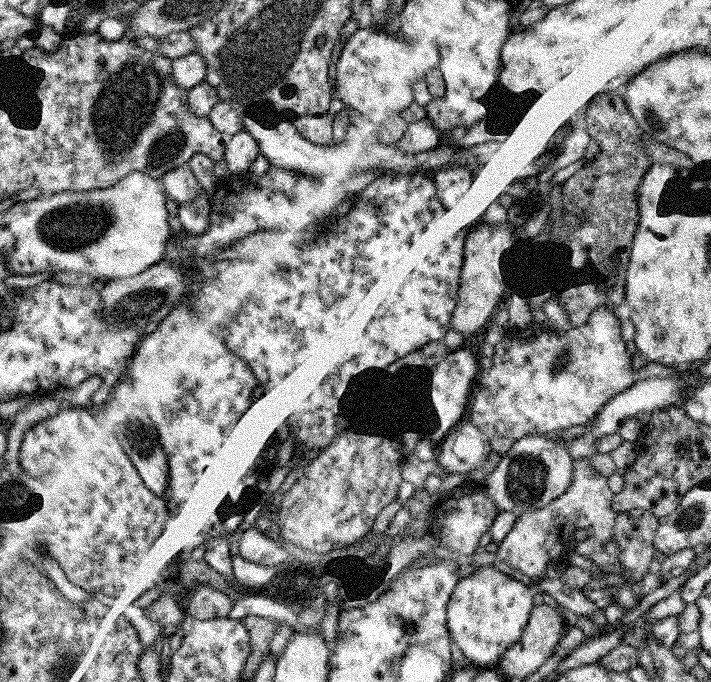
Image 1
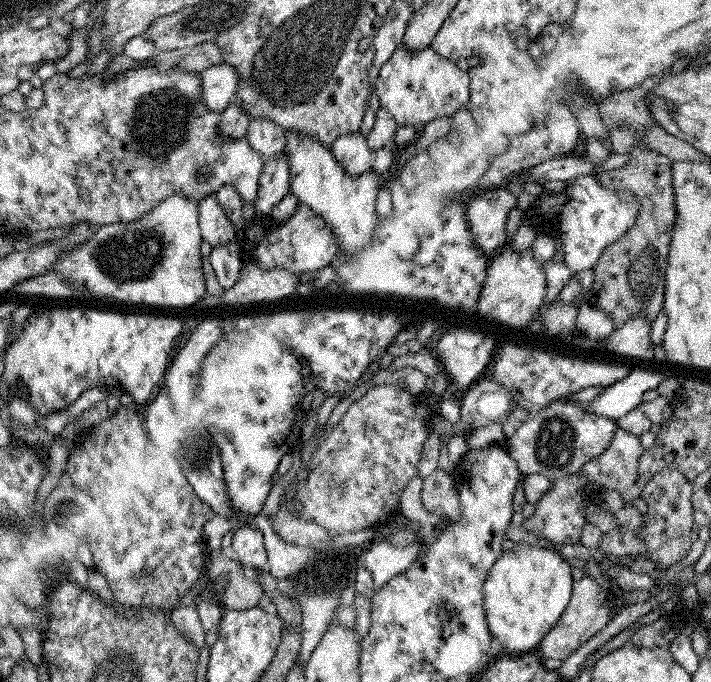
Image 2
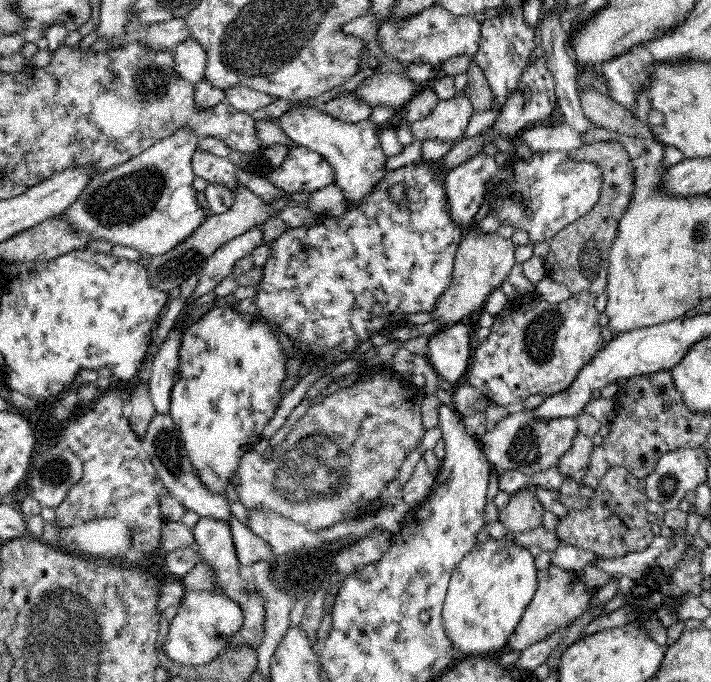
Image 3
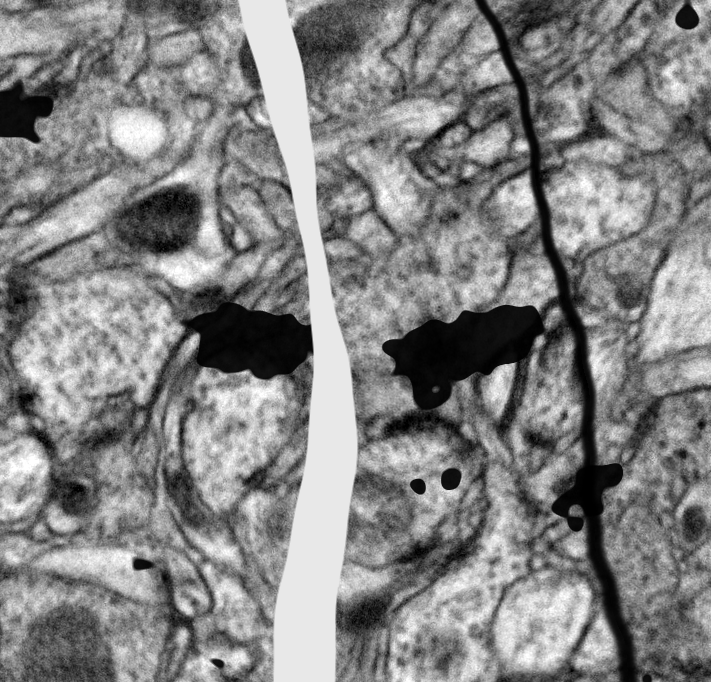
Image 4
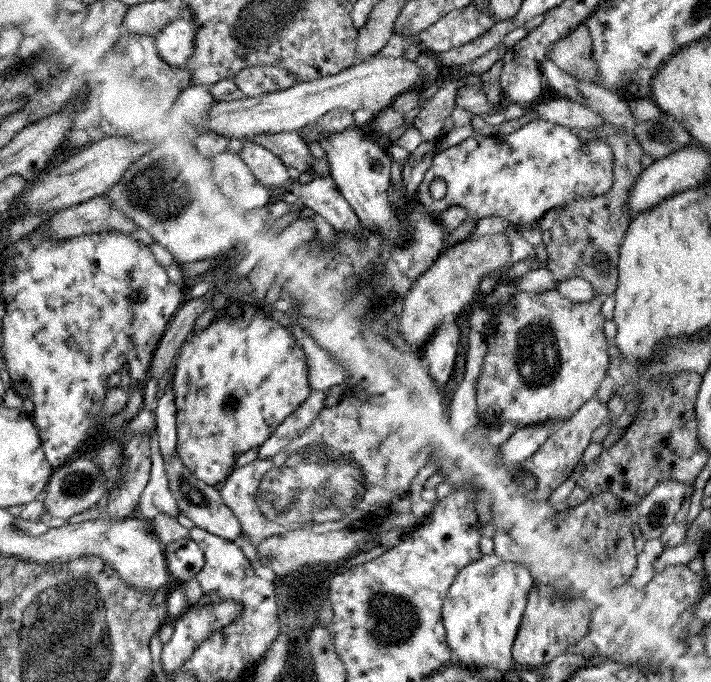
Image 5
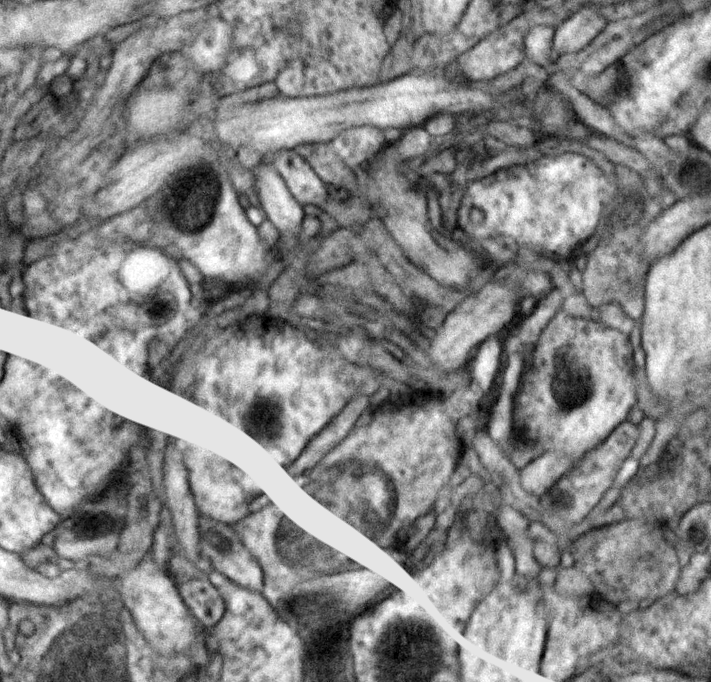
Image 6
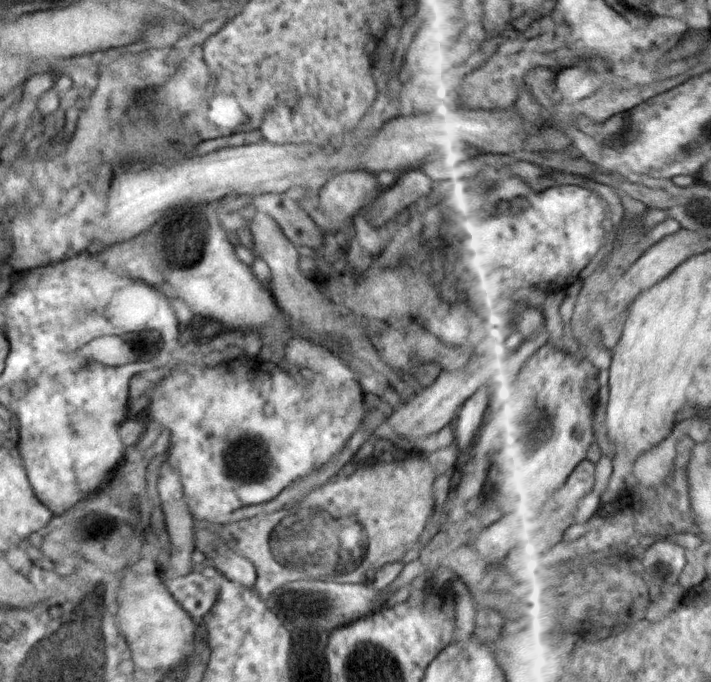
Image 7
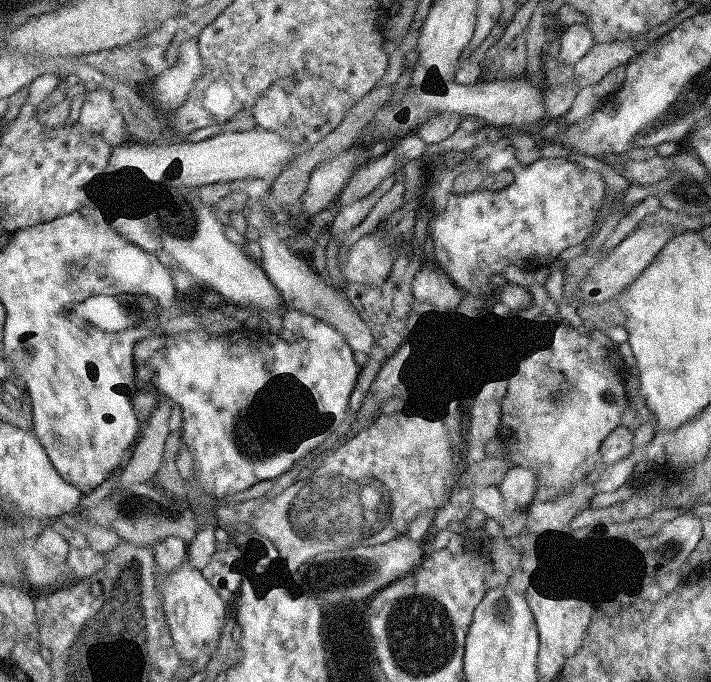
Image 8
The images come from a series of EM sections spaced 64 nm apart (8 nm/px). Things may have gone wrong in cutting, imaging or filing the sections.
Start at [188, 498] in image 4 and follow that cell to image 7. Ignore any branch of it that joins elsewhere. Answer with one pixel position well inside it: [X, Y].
[232, 567]

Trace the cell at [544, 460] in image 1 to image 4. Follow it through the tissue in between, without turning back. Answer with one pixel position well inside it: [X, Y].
[556, 484]

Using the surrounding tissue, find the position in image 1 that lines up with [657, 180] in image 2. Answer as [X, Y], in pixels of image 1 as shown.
[627, 182]

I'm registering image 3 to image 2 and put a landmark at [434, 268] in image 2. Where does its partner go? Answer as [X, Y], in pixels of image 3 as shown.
[422, 219]

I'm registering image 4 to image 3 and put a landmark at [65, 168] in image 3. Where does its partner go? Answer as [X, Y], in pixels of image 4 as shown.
[87, 189]

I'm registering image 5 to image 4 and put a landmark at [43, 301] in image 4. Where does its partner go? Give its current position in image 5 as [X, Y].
[35, 273]

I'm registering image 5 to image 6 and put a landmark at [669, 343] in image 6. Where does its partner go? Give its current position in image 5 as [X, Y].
[641, 318]

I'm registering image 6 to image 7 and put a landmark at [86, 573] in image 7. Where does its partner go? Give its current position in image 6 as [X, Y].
[101, 569]

